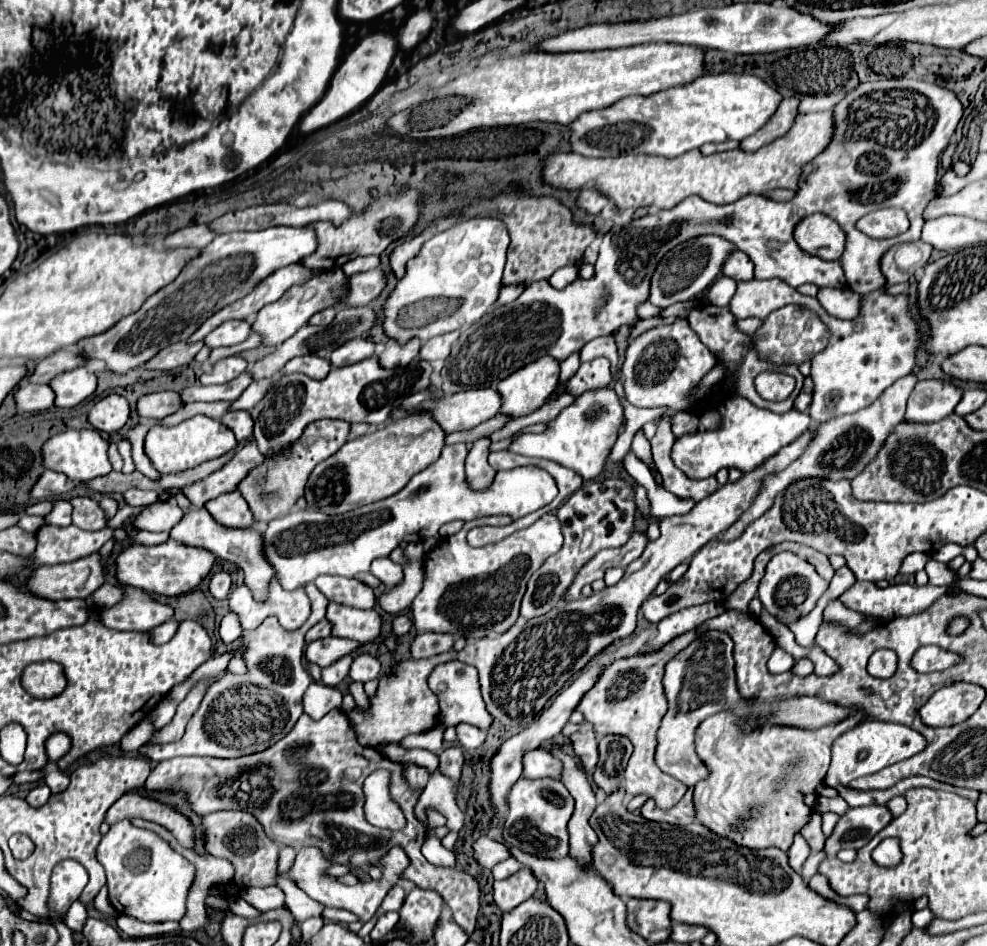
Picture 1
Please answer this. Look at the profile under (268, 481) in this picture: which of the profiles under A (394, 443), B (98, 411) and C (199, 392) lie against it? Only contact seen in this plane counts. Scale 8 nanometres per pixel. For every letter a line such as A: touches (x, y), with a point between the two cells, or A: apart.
A: touches (319, 462)
B: apart
C: apart

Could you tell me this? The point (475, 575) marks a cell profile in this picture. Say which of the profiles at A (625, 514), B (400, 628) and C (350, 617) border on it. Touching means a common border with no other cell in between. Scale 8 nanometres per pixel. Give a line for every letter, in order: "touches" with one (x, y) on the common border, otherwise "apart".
A: touches (544, 561)
B: touches (411, 619)
C: apart

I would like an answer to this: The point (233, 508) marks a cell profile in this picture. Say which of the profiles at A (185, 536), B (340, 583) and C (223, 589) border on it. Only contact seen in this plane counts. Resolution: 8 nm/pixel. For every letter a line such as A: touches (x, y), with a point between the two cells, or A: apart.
A: touches (226, 525)
B: apart
C: apart

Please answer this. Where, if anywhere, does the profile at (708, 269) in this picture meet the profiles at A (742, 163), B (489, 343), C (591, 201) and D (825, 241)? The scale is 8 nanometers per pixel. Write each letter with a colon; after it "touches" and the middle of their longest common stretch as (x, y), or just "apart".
A: apart
B: touches (678, 245)
C: apart
D: apart

